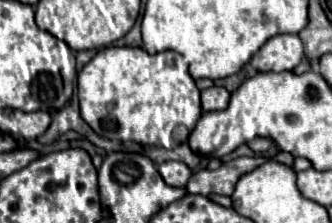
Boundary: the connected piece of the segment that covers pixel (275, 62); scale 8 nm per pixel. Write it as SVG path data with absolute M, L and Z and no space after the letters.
M274 35L252 57L252 67L258 71L292 71L304 55L304 45L298 35Z

